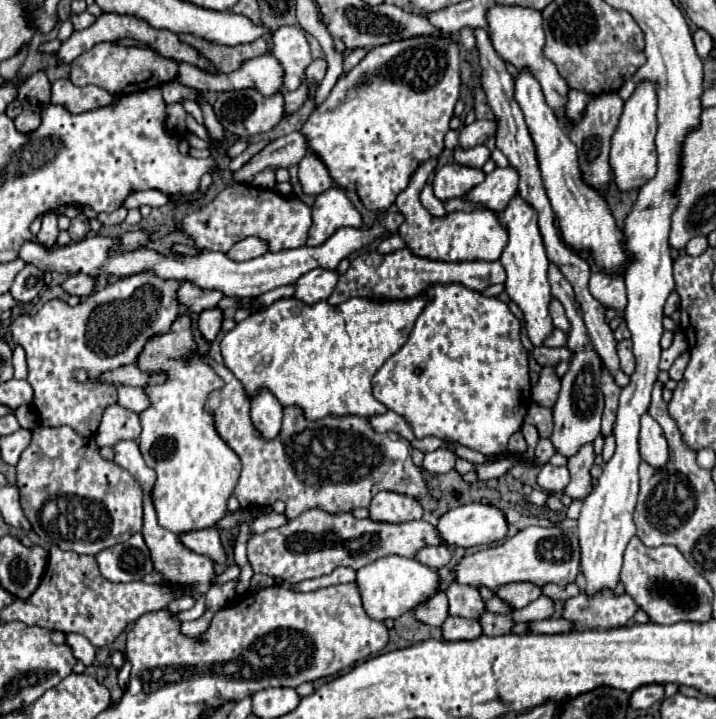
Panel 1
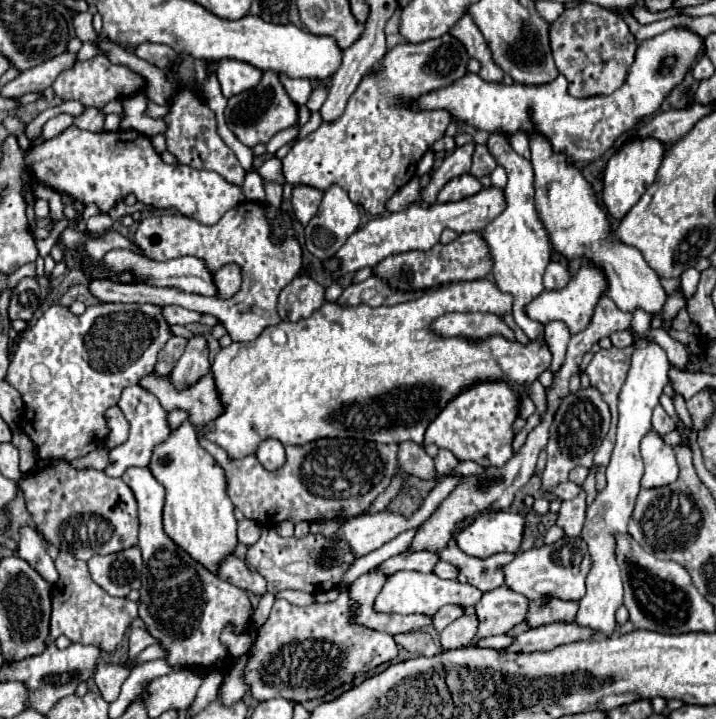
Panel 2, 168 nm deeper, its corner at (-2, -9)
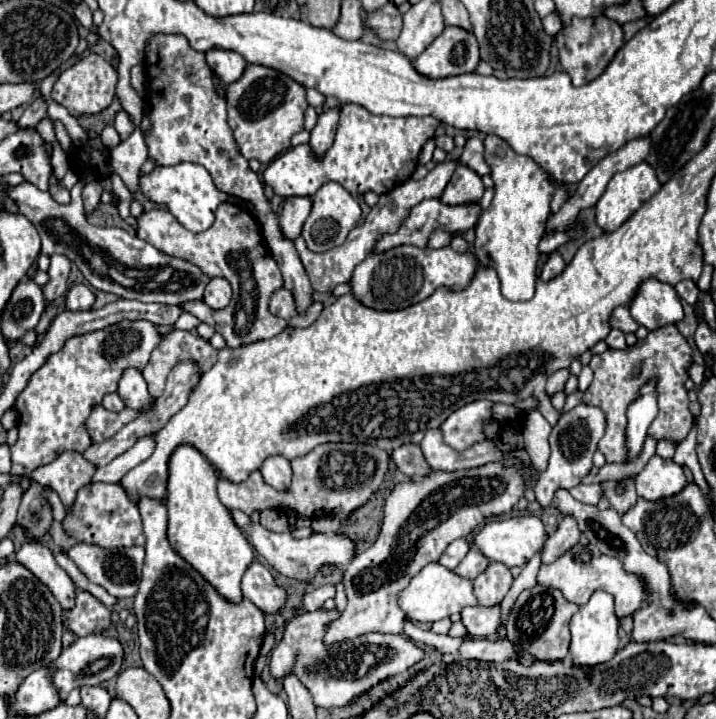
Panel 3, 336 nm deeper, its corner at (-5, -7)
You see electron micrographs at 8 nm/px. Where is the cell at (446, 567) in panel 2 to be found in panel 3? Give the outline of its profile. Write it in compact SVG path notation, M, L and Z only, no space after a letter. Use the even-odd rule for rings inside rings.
M471 548L469 554L461 560L461 564L453 572L457 572L463 578L473 580L473 576L477 576L479 572L483 572L487 568L487 564L489 564L489 560L477 548Z

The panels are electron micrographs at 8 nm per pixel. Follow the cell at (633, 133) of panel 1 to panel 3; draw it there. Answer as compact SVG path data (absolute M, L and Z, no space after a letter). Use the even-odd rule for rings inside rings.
M645 160L617 172L597 202L597 224L605 232L617 230L649 196L661 188L655 168Z

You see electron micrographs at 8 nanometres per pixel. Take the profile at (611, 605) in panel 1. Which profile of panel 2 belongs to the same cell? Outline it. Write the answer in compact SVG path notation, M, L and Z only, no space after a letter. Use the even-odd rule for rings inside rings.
M556 622L548 626L540 626L534 630L526 630L518 636L514 636L512 644L504 648L506 652L520 652L520 654L530 654L530 652L548 652L556 646L570 644L576 640L590 640L594 632L590 628L580 628L576 622Z

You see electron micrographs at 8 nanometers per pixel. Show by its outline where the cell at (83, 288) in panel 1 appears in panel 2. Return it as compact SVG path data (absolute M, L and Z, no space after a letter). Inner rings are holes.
M242 202L230 208L214 226L204 226L182 214L152 214L142 218L136 230L136 244L152 260L166 262L180 256L196 256L206 262L210 272L218 272L226 264L238 264L242 270L242 288L230 300L220 300L216 296L186 294L173 287L153 287L146 284L112 284L106 280L90 282L90 292L100 298L100 302L136 302L136 304L176 304L198 314L214 316L228 332L232 342L252 342L264 328L276 326L276 300L280 290L298 276L302 268L302 250L296 238L286 238L280 246L270 240L270 224L264 216L264 204Z

